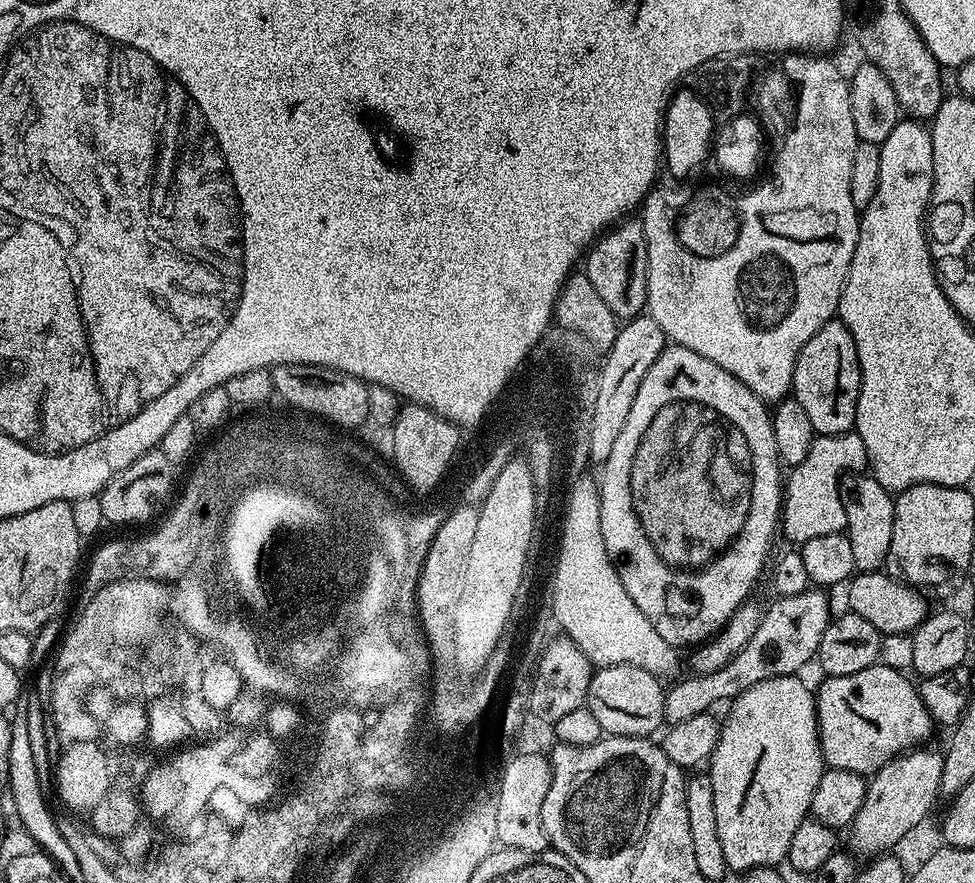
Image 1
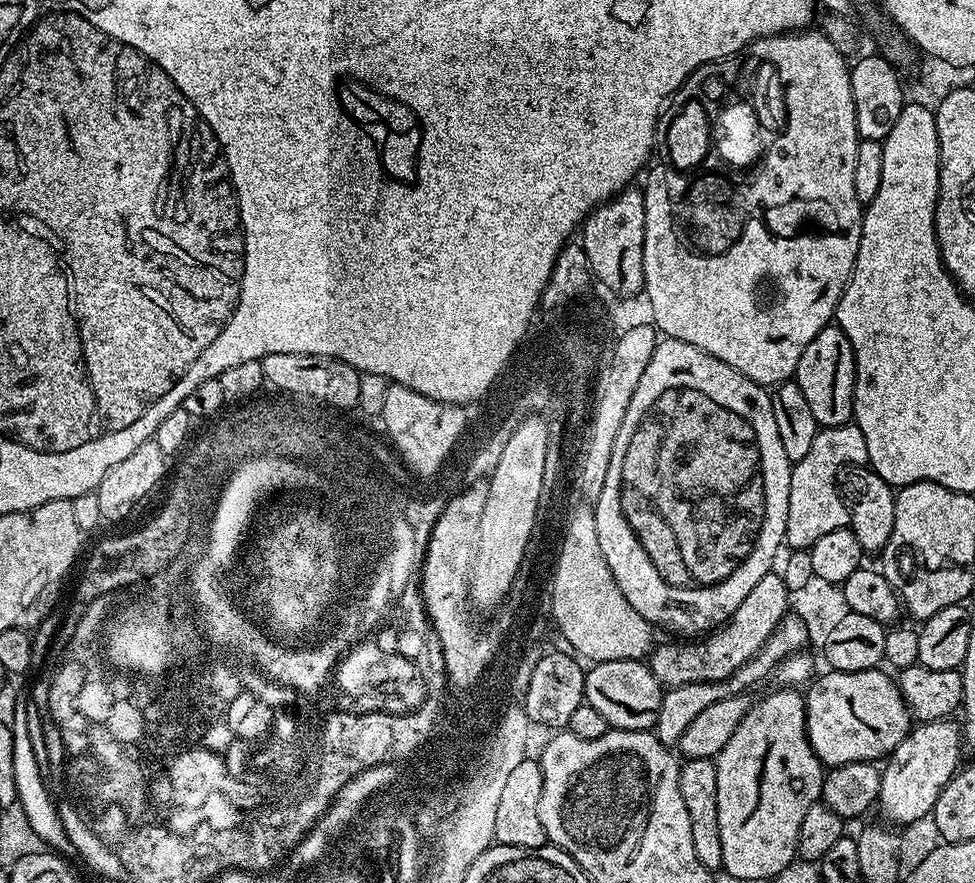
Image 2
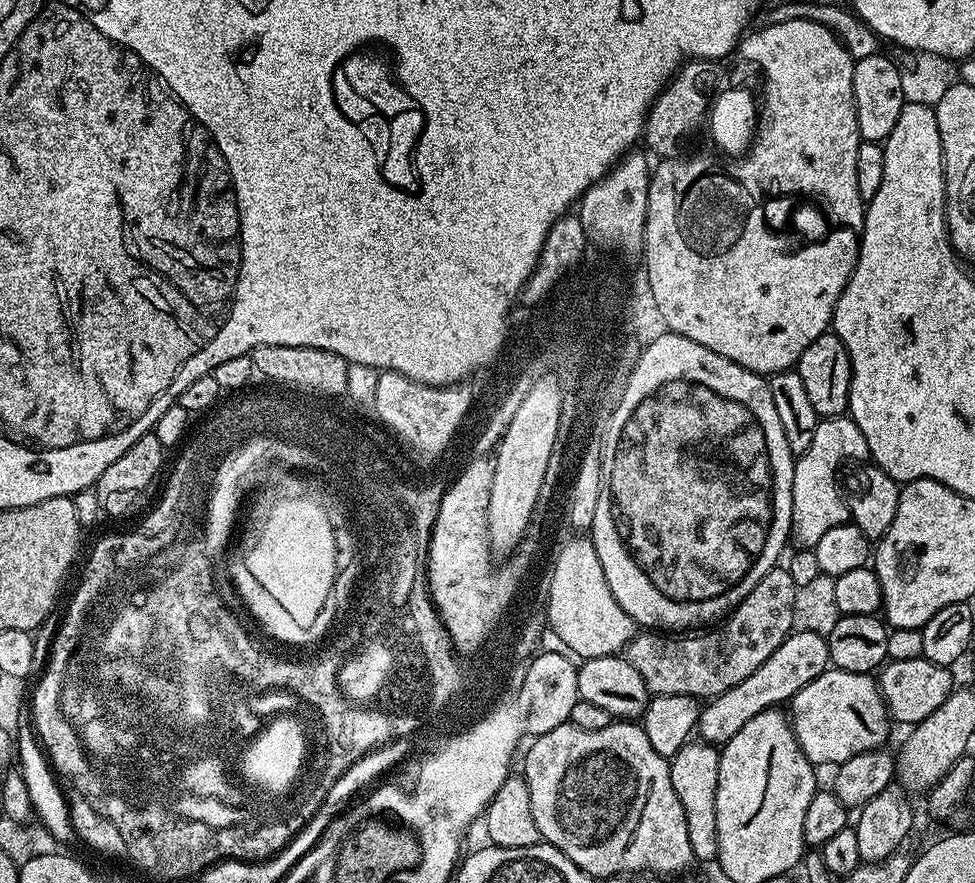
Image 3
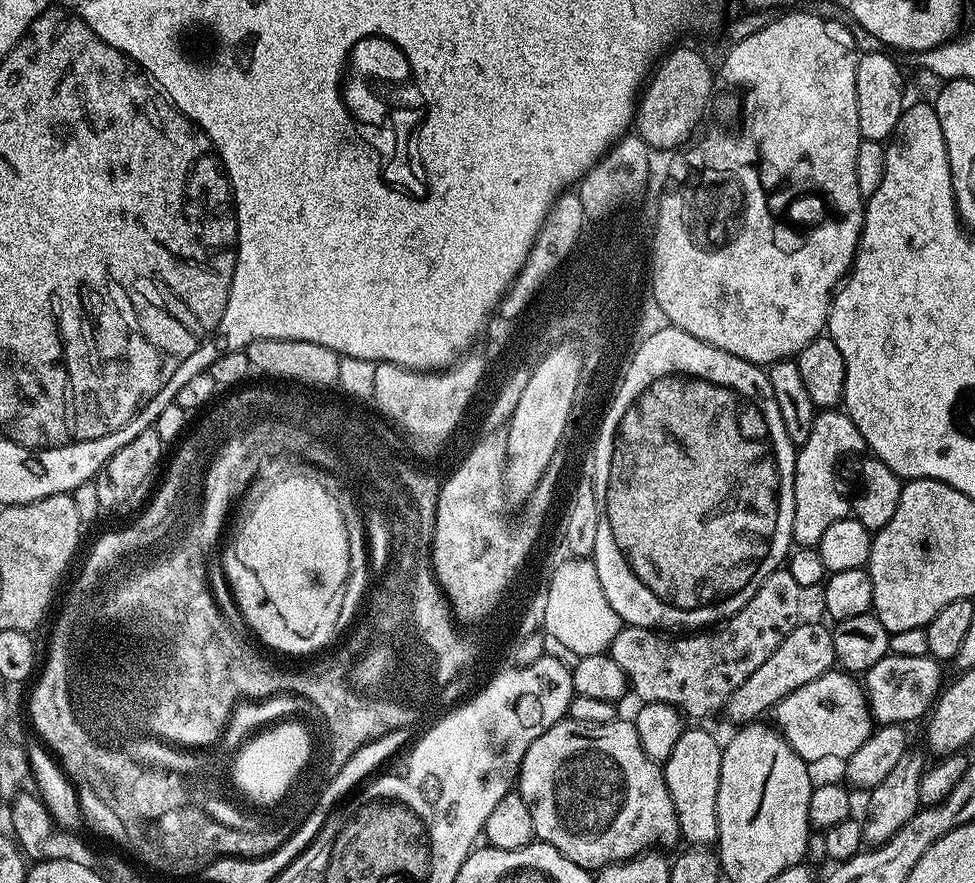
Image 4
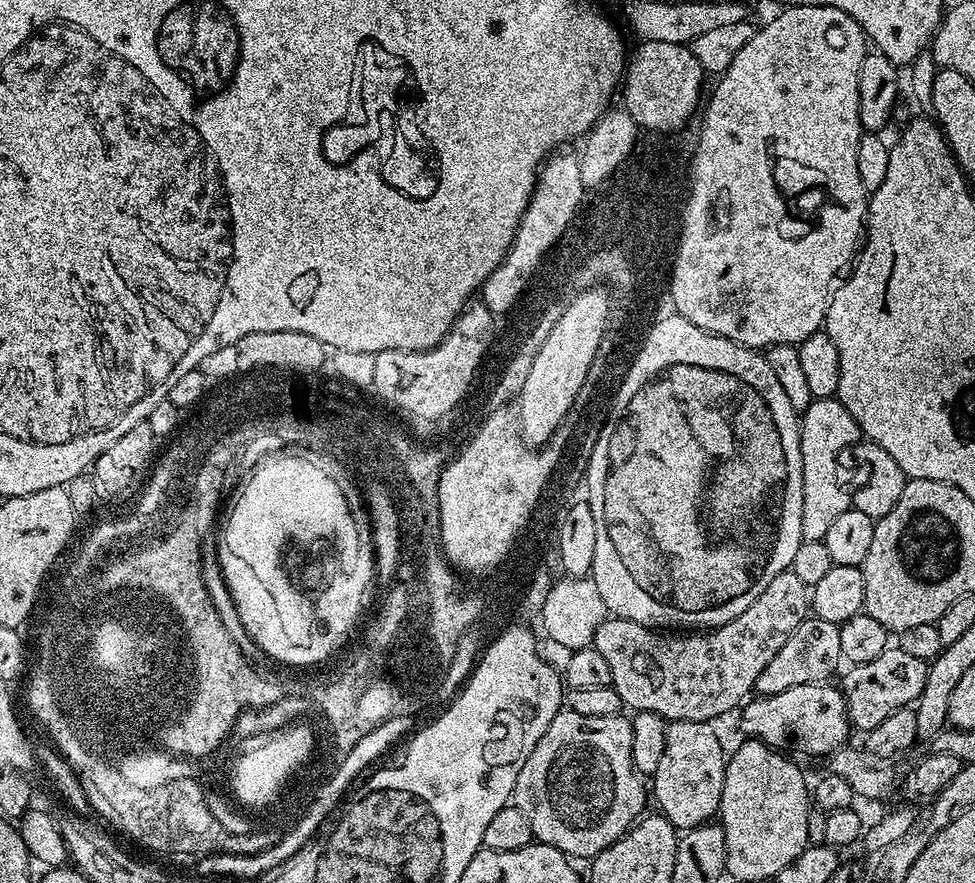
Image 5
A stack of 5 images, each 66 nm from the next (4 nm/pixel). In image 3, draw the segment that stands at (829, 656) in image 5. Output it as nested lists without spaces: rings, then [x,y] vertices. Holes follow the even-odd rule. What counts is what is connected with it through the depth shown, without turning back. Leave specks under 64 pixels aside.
[[[793,631],[778,646],[778,650],[774,650],[774,654],[770,654],[770,658],[766,658],[766,662],[762,662],[762,666],[754,670],[754,674],[750,674],[750,678],[726,690],[721,696],[707,701],[701,707],[699,739],[703,743],[717,746],[727,744],[730,738],[734,738],[734,734],[738,734],[738,730],[742,730],[742,726],[746,726],[746,722],[750,722],[750,718],[777,706],[787,705],[792,697],[798,694],[798,690],[802,690],[802,686],[814,682],[814,678],[827,672],[829,667],[827,639],[818,633]]]

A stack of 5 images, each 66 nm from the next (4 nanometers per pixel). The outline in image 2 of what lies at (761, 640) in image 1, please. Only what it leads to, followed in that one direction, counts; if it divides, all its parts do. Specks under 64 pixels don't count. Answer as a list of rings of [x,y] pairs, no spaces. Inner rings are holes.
[[[788,613],[779,626],[775,628],[774,634],[763,644],[762,650],[750,662],[740,666],[730,678],[720,679],[718,682],[686,683],[685,686],[668,688],[664,693],[662,706],[659,707],[658,718],[656,719],[654,729],[656,737],[666,745],[679,745],[682,734],[686,734],[690,722],[694,722],[694,718],[707,707],[716,702],[722,702],[725,698],[745,695],[750,691],[748,689],[758,685],[767,677],[769,679],[782,661],[798,651],[803,651],[808,643],[805,622],[797,614]]]

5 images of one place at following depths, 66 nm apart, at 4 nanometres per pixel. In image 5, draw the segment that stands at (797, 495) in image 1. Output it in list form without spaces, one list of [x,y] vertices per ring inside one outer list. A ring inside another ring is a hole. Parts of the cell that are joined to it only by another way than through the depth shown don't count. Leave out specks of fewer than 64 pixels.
[[[816,398],[812,405],[799,417],[800,449],[802,450],[802,534],[806,540],[823,540],[826,530],[834,523],[839,515],[844,514],[850,507],[850,496],[840,485],[840,455],[844,448],[851,449],[861,443],[862,433],[858,422],[842,406],[838,398]]]

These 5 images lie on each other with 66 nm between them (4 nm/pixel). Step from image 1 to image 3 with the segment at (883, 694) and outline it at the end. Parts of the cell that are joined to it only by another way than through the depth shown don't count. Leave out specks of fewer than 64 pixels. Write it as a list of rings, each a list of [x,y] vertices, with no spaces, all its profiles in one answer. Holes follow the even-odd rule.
[[[835,666],[829,667],[827,672],[814,678],[814,682],[798,690],[798,694],[790,701],[791,708],[792,733],[796,735],[800,748],[813,766],[821,766],[820,764],[839,766],[860,752],[879,749],[883,745],[880,743],[888,736],[890,713],[887,704],[884,703],[884,697],[880,694],[880,685],[871,675],[863,672],[847,672]]]

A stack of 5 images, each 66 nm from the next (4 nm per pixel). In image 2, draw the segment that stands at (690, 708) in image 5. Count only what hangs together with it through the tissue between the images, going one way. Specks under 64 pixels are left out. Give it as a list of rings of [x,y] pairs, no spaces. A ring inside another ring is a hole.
[[[779,571],[767,572],[762,579],[754,585],[754,590],[742,598],[742,606],[734,610],[732,617],[719,628],[707,633],[703,638],[696,638],[693,644],[664,644],[653,647],[650,653],[650,667],[652,673],[658,677],[661,685],[668,688],[685,686],[686,683],[718,682],[720,679],[730,678],[744,663],[748,663],[760,650],[768,638],[775,632],[775,628],[790,612],[790,593],[786,582],[780,577]]]

